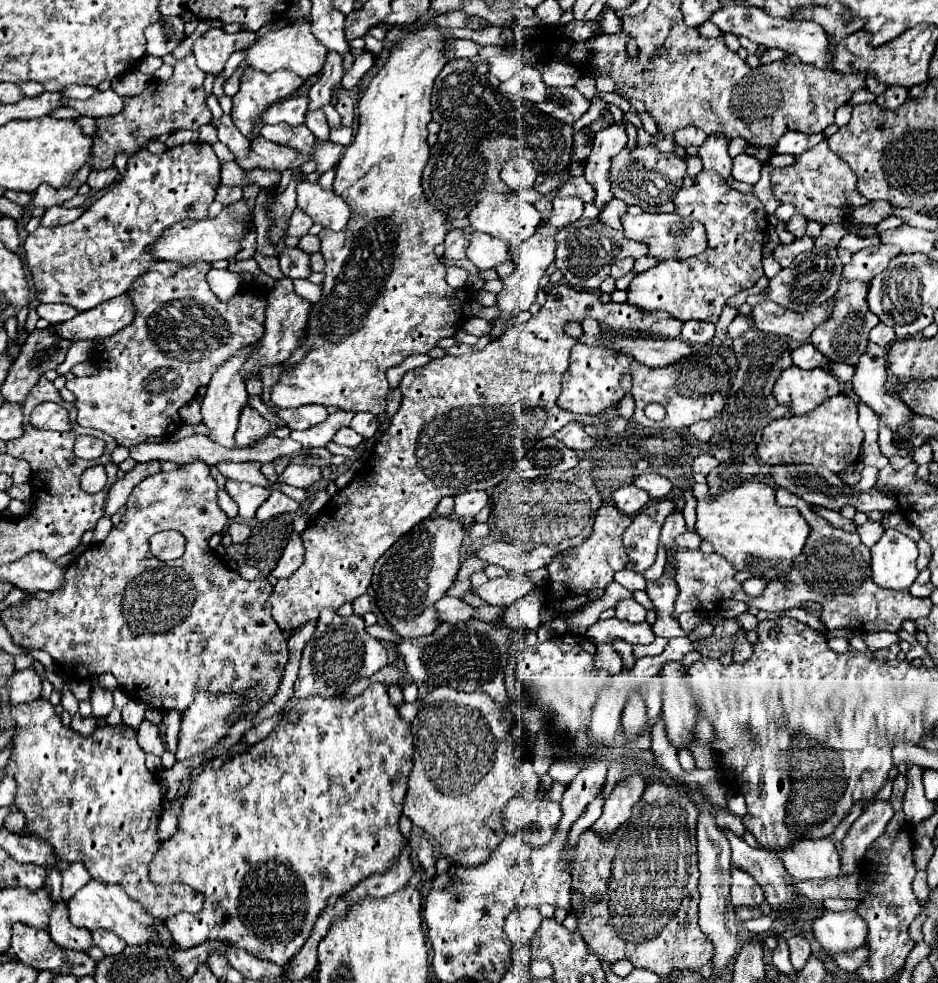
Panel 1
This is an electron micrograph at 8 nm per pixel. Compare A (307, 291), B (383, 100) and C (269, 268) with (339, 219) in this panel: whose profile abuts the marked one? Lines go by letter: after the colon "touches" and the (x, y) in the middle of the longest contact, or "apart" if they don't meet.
A: apart
B: touches (349, 210)
C: apart

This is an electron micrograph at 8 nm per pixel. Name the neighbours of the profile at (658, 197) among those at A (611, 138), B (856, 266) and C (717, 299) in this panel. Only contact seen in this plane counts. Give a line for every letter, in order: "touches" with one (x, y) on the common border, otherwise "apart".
A: touches (610, 168)
B: apart
C: touches (675, 194)

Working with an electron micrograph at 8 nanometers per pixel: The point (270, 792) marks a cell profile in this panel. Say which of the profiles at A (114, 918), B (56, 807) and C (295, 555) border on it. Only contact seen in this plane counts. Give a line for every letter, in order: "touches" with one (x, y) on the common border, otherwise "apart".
A: touches (169, 933)
B: touches (148, 869)
C: apart

